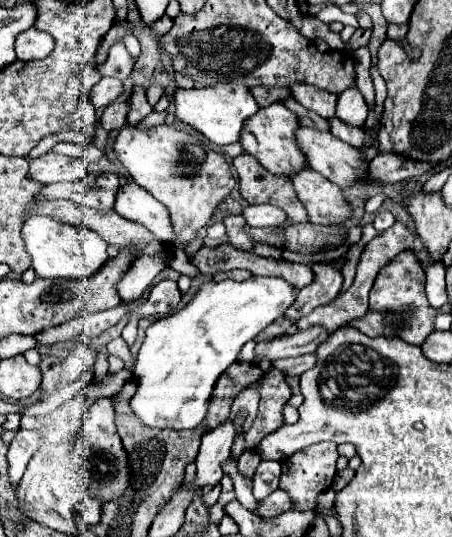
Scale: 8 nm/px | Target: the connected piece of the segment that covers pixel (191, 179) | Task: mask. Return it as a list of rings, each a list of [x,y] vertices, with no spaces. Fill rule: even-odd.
[[[125,124],[113,142],[117,160],[125,166],[129,176],[169,208],[173,228],[181,230],[183,246],[187,246],[187,242],[197,236],[199,228],[209,224],[215,208],[235,186],[235,178],[225,156],[215,150],[207,150],[205,158],[195,162],[193,154],[189,152],[191,144],[193,136],[187,138],[187,128],[167,124],[153,128]]]

